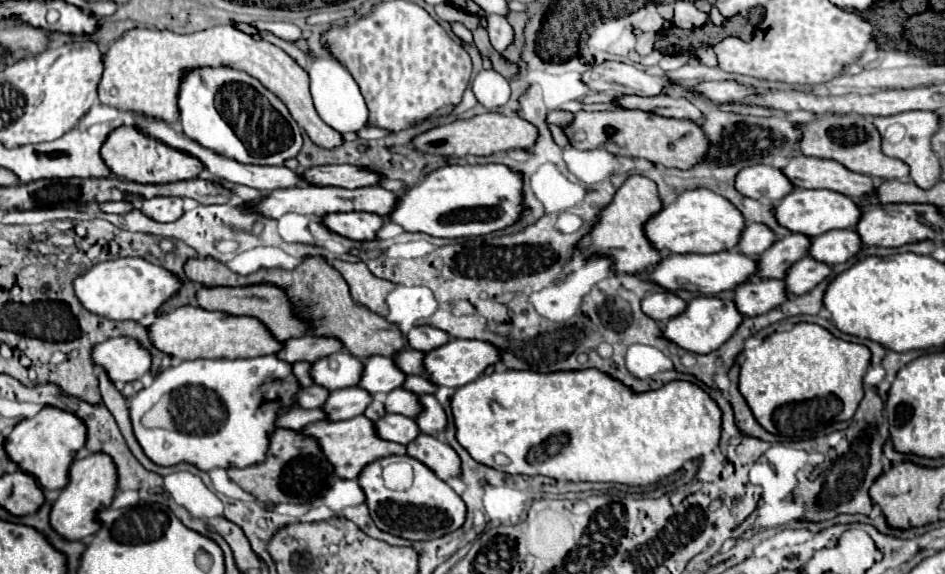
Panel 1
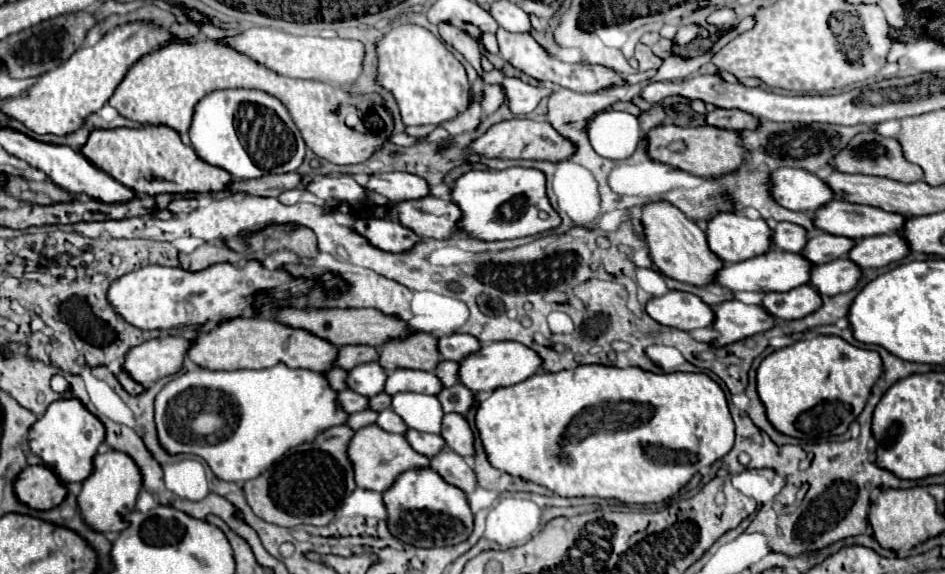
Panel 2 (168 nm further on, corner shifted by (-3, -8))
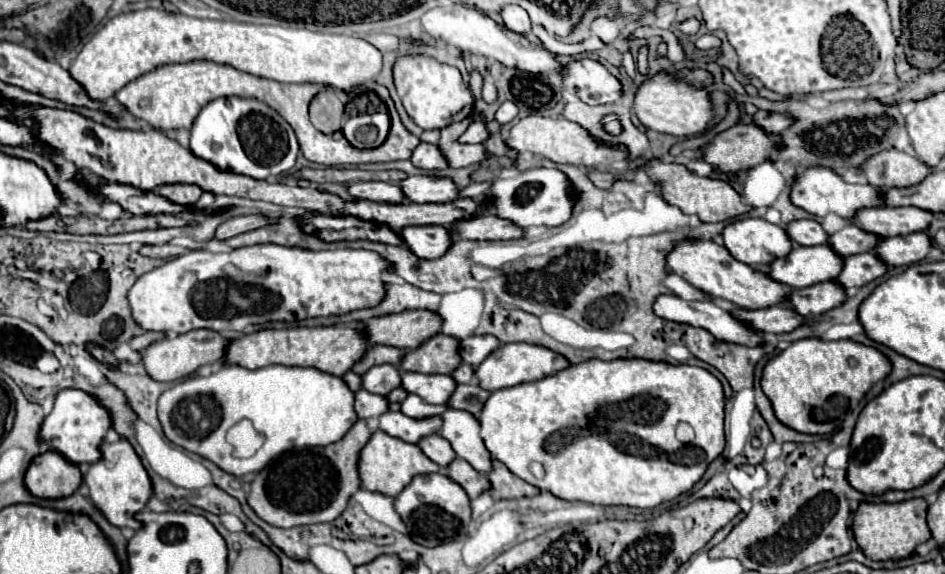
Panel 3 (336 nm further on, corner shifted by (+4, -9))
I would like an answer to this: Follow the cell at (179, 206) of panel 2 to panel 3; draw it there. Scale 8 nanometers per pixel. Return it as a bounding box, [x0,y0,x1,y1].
[159,184,203,206]

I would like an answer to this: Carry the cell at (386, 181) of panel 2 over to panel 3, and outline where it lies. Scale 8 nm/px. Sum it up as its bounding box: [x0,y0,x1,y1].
[399,176,457,204]

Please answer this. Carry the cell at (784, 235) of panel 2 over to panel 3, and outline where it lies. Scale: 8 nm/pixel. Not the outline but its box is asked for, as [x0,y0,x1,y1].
[785,220,825,246]

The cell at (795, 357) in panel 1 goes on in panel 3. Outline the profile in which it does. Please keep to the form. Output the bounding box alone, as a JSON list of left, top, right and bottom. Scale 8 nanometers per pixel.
[761,338,889,434]

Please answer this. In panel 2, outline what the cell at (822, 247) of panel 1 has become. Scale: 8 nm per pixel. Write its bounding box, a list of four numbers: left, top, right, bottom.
[848,235,910,269]

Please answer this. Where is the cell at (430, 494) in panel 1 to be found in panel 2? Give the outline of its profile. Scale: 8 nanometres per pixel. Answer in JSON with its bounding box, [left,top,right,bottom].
[384,467,472,547]

